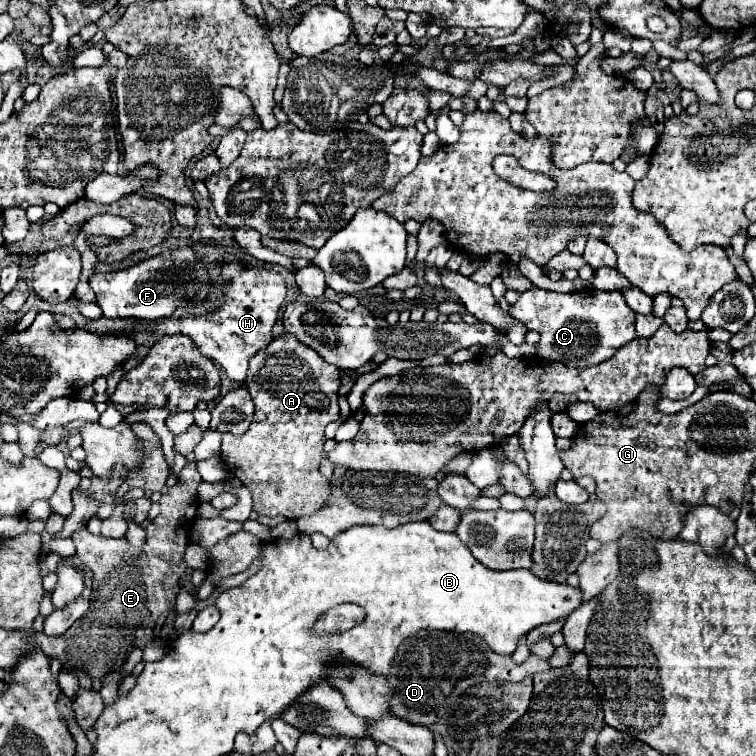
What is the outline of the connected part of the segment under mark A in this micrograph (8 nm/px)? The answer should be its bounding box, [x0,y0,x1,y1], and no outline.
[222,333,340,519]

